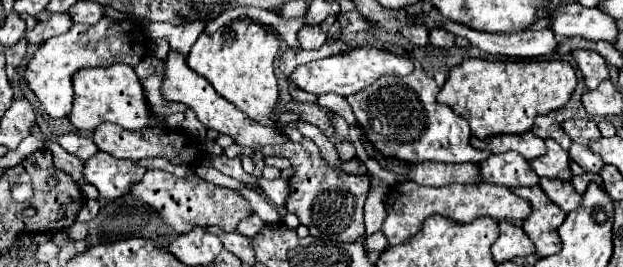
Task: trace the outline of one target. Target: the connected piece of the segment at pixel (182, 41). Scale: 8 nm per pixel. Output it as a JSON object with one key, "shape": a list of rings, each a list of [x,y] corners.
{"shape":[[[195,20],[191,24],[159,24],[159,22],[145,22],[143,24],[147,36],[151,38],[165,38],[169,40],[169,46],[173,50],[179,50],[181,54],[189,54],[193,42],[201,36],[201,32],[205,30],[205,22],[201,20]]]}

